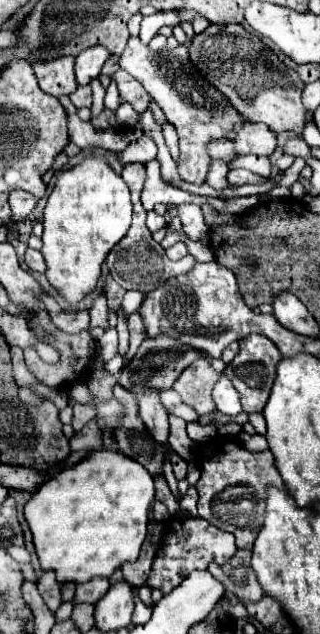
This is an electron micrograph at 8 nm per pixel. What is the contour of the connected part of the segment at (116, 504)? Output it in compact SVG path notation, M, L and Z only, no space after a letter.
M93 450L89 458L39 486L23 508L41 570L53 570L59 584L85 584L95 576L109 578L121 564L135 562L147 536L153 500L153 478L139 462L115 450Z

